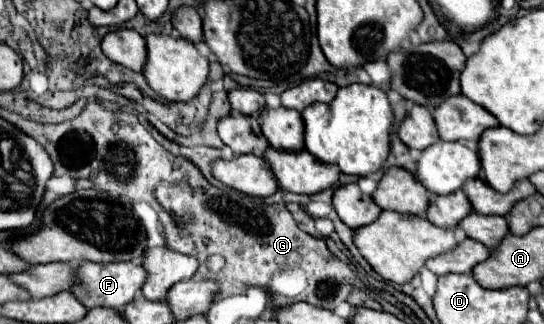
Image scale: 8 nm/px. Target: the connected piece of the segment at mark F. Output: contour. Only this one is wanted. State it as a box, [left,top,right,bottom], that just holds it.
[72,262,146,308]

